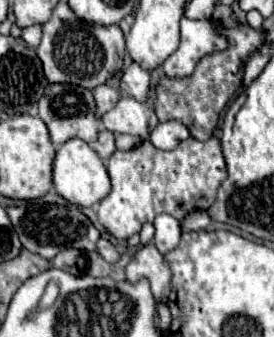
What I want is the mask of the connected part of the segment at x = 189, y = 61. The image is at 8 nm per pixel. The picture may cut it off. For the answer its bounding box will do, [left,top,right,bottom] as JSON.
[162,16,228,78]

